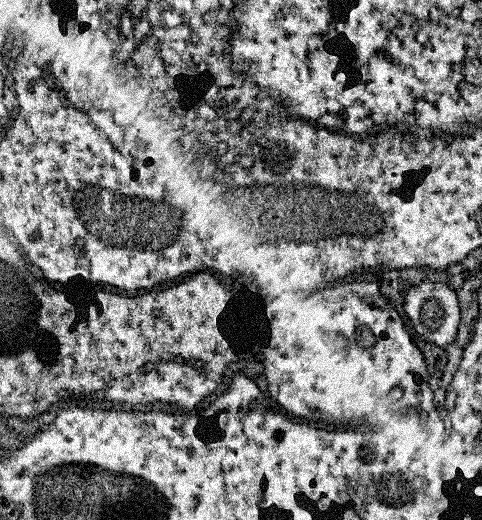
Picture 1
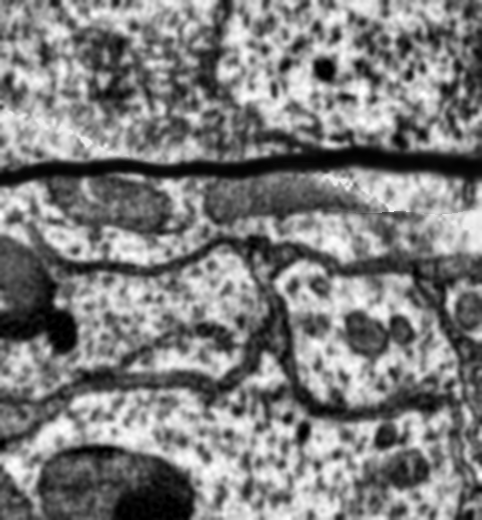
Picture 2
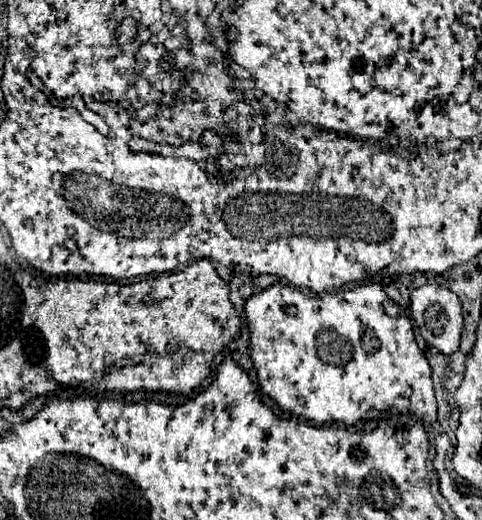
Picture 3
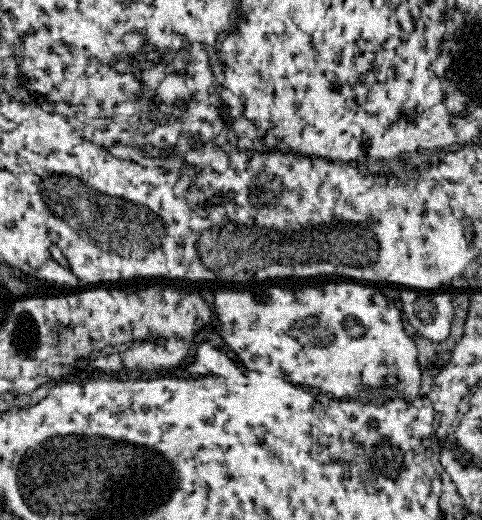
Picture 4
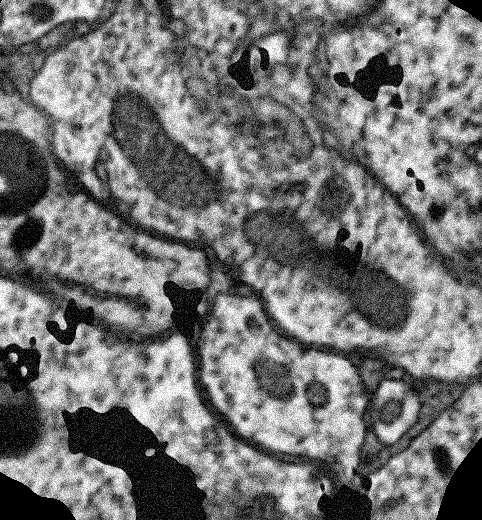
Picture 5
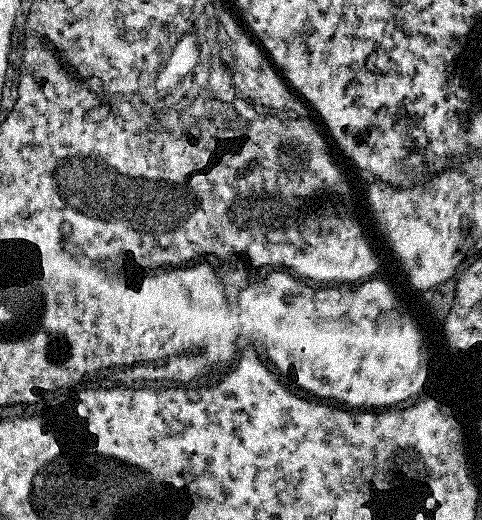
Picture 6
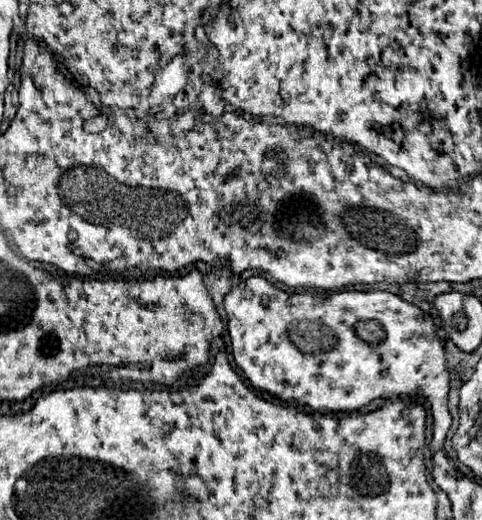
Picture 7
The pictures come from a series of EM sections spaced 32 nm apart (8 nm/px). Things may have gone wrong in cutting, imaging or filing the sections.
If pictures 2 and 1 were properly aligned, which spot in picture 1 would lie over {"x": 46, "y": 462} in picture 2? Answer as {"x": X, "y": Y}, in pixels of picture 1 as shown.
{"x": 34, "y": 473}

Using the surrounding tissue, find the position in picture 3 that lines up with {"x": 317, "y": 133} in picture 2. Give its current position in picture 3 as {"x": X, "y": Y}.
{"x": 350, "y": 121}

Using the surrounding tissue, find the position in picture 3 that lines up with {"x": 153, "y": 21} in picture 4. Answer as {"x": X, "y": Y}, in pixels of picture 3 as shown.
{"x": 144, "y": 0}

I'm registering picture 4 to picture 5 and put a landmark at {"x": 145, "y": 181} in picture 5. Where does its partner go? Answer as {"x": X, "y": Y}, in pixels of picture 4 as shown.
{"x": 102, "y": 245}

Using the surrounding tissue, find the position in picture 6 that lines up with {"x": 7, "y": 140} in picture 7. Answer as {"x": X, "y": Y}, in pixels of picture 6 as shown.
{"x": 2, "y": 131}

